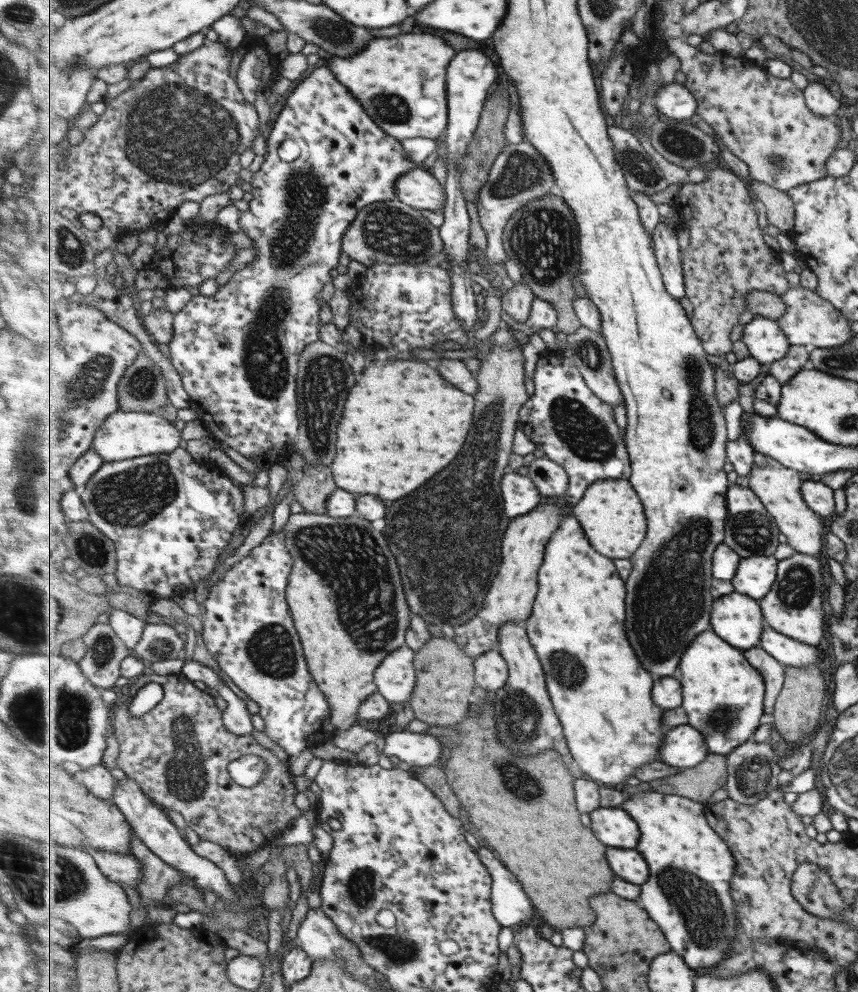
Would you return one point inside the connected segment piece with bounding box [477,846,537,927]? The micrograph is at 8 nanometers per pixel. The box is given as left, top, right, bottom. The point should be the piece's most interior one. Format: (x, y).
(510, 904)

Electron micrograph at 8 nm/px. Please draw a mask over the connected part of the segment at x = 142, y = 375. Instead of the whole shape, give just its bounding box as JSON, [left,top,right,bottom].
[119,352,167,412]

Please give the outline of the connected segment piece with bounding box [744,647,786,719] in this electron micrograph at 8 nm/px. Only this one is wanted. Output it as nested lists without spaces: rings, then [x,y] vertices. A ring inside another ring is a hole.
[[[751,648],[745,650],[744,655],[759,672],[766,682],[765,715],[766,719],[772,719],[776,708],[776,702],[786,681],[786,666],[775,657],[767,653],[763,648]]]

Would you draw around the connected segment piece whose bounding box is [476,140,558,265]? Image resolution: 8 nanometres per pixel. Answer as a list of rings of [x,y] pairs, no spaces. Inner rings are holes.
[[[527,140],[508,144],[498,160],[495,160],[490,178],[476,200],[481,224],[488,235],[488,249],[485,255],[490,263],[503,265],[507,260],[508,254],[504,247],[503,236],[511,217],[524,204],[551,193],[557,194],[558,190],[549,161]]]

